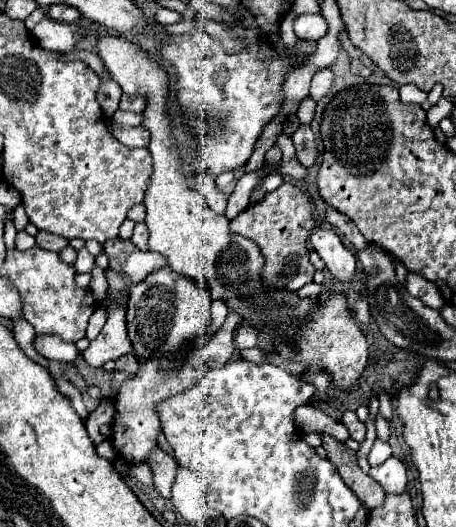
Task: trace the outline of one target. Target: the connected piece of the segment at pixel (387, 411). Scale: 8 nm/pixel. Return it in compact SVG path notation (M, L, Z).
M381 394L381 396L379 396L379 414L381 414L387 422L393 420L393 406L391 406L391 400L389 400L387 394Z

